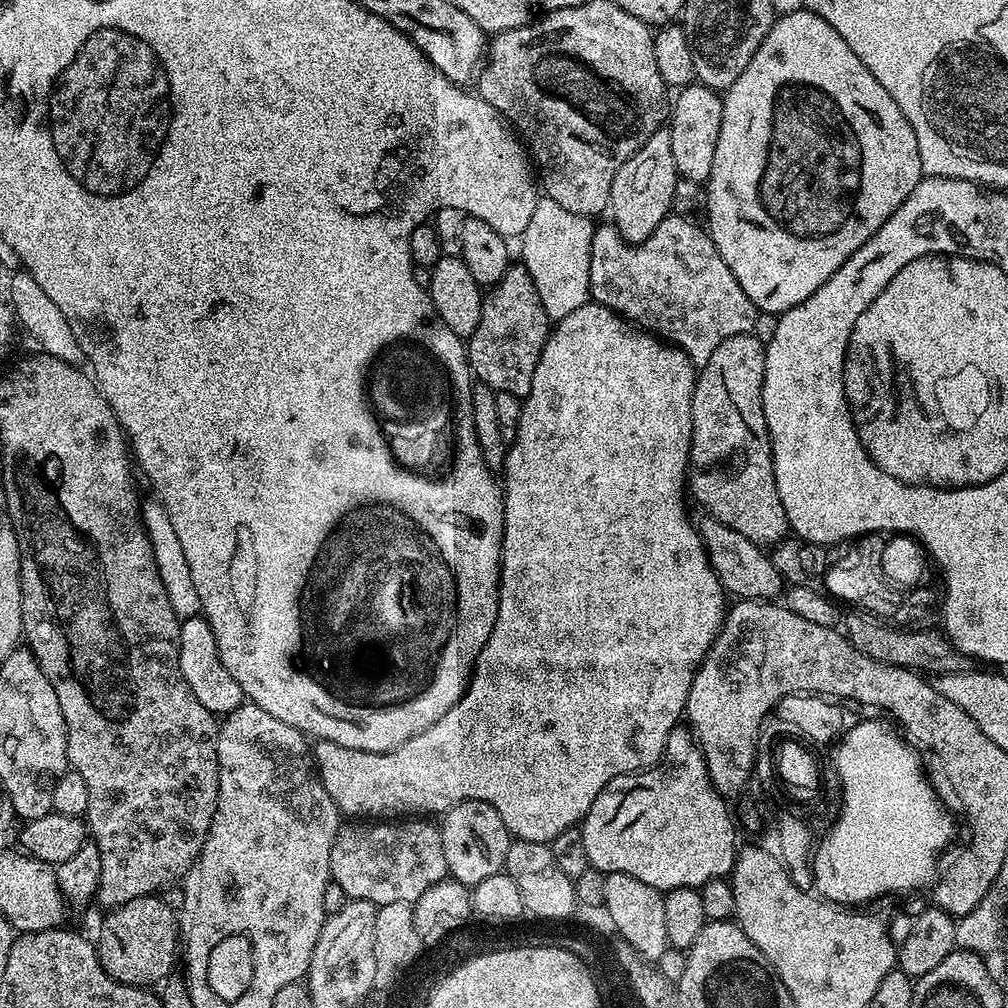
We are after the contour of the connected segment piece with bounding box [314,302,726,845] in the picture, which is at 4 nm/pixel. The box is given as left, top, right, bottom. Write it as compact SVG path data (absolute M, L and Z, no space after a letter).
M589 302L574 310L574 314L566 314L566 318L555 321L554 327L549 331L548 340L544 344L542 354L538 358L538 366L534 370L534 382L530 386L530 394L523 401L520 410L520 424L517 426L516 439L509 443L508 453L504 459L502 469L502 493L504 495L504 537L500 547L500 601L498 602L498 618L494 622L494 630L482 646L478 654L476 664L472 668L472 679L468 682L468 687L464 689L464 696L434 722L422 734L402 742L389 752L363 752L362 750L350 750L346 746L338 746L329 740L319 741L314 748L314 759L316 767L320 774L322 786L326 786L326 794L334 801L341 813L348 818L408 818L415 814L420 818L431 817L431 812L443 814L449 812L454 806L458 806L467 800L477 800L486 802L498 810L502 822L506 822L509 832L517 840L534 842L535 844L551 845L558 834L562 834L567 828L577 827L583 821L584 815L594 806L594 798L602 794L608 787L608 784L619 776L625 776L631 772L643 772L653 766L661 763L665 748L668 742L668 736L681 723L685 715L684 707L690 694L690 682L698 670L698 666L704 661L704 656L710 650L710 646L716 641L717 634L720 633L720 627L724 625L724 613L726 611L726 593L724 587L720 584L720 579L714 574L714 570L708 561L708 555L704 549L704 543L700 540L700 533L697 525L692 524L688 517L688 508L684 505L684 492L686 496L686 477L690 472L690 457L692 454L692 395L696 389L696 378L698 369L693 364L692 359L681 350L667 342L661 342L657 337L633 326L624 317L611 312L605 304Z

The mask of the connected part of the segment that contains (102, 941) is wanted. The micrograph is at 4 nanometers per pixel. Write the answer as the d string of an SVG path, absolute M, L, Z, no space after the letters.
M156 894L134 898L105 915L108 917L100 928L100 937L94 940L96 953L106 974L119 984L148 988L173 975L176 955L182 952L182 924L176 921L171 906L160 898Z

